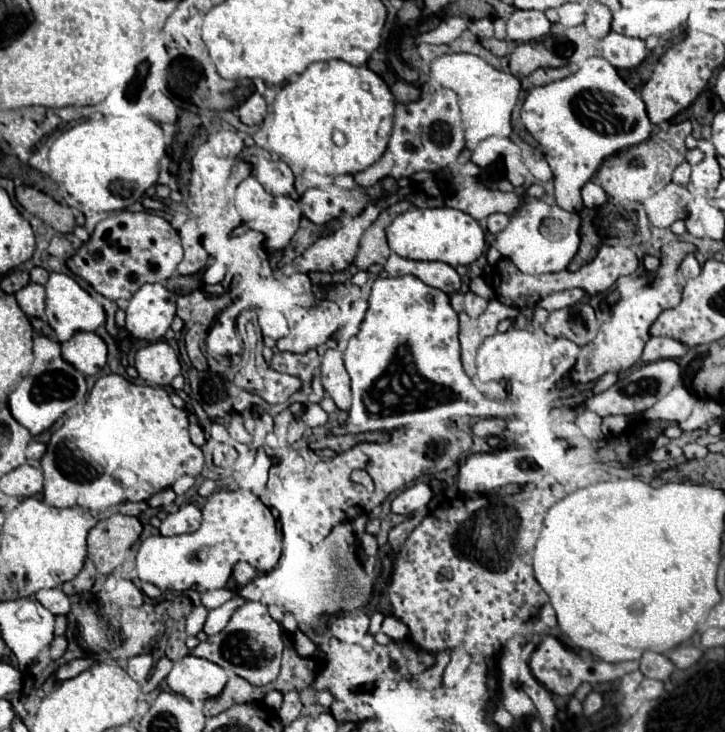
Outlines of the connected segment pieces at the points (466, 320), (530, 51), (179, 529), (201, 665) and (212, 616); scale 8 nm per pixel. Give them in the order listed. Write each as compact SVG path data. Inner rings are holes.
M460 312L460 344L462 344L462 364L464 372L472 378L476 374L476 352L480 346L480 334L476 322L466 314Z
M524 42L518 44L516 50L510 54L510 74L516 78L524 78L532 74L536 68L548 68L548 66L564 66L568 64L566 58L560 58L552 50L552 42Z
M186 504L184 508L168 514L162 524L160 524L160 534L162 536L176 536L176 534L188 534L188 532L196 532L200 528L202 522L202 514L198 510L198 506L194 504Z
M184 656L174 662L170 674L166 676L166 684L176 692L186 696L198 710L206 698L214 698L226 686L226 672L198 656Z
M234 596L232 600L228 600L226 604L222 604L220 608L214 608L208 612L208 618L206 618L206 624L204 624L204 632L210 636L210 634L218 634L226 622L230 620L230 616L234 614L234 610L238 610L246 600L242 596Z

